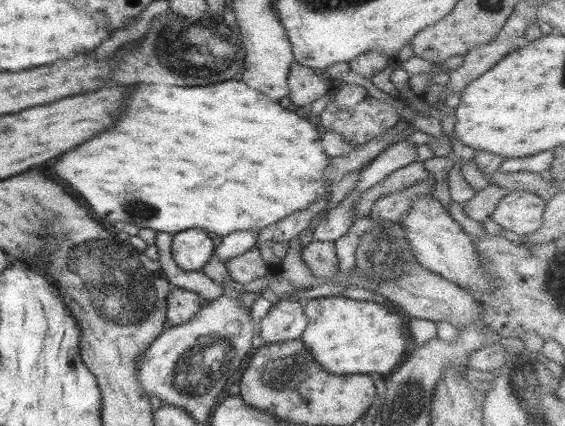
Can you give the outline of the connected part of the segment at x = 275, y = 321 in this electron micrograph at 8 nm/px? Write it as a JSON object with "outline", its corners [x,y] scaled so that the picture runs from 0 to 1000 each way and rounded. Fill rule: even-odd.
{"outline":[[[526,704],[487,709],[458,758],[469,810],[531,796],[545,761],[540,711]]]}

